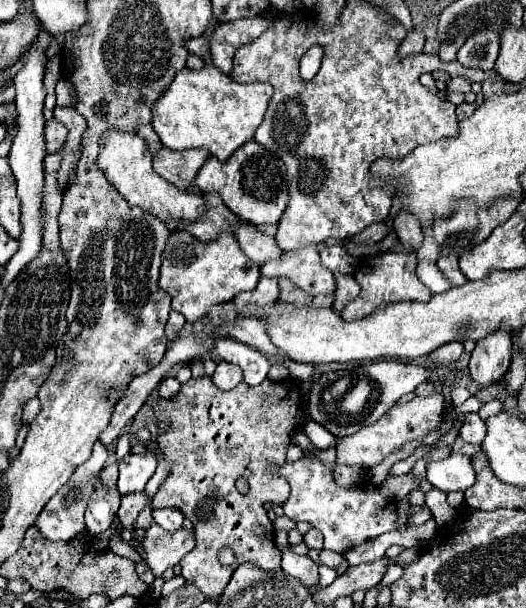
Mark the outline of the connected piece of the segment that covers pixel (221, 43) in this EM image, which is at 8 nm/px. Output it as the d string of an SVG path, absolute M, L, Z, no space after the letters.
M250 17L242 21L232 23L218 23L210 41L210 55L212 63L222 71L232 71L232 57L240 45L246 45L248 41L254 41L260 37L260 33L270 25L270 19L266 17Z

